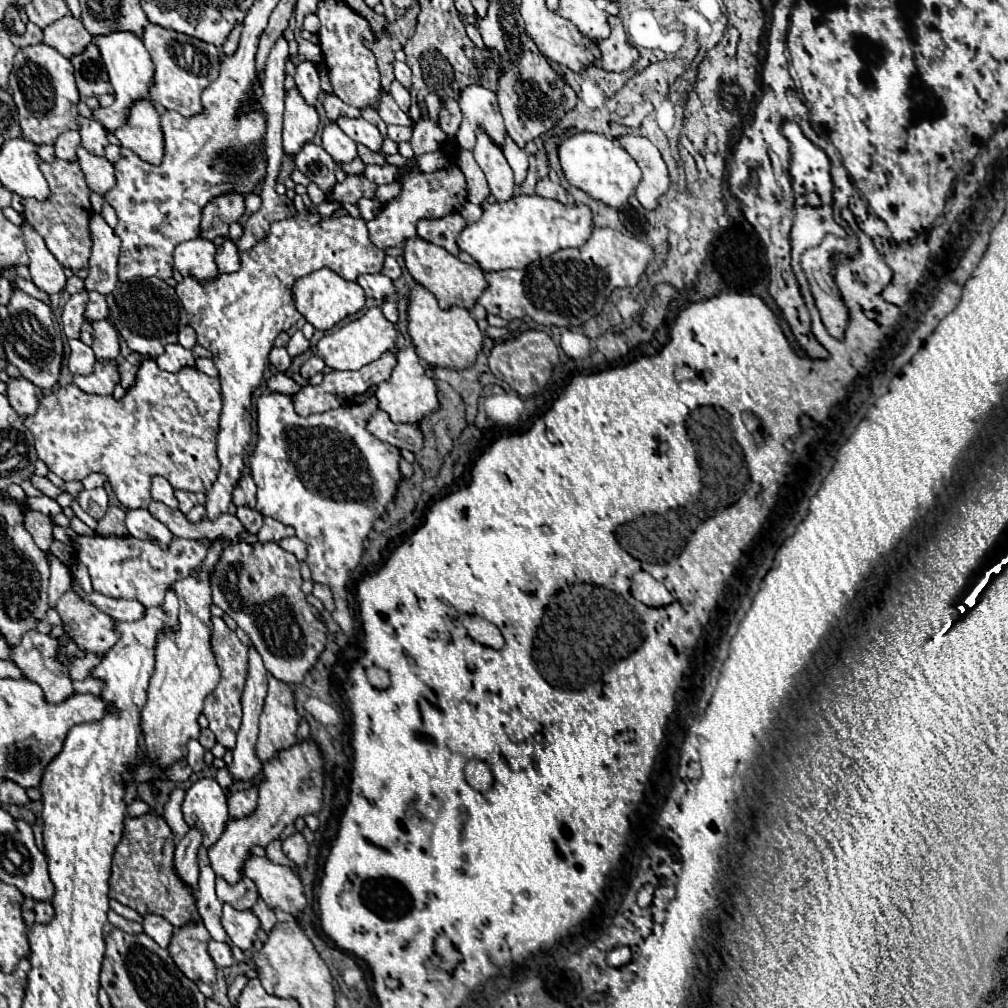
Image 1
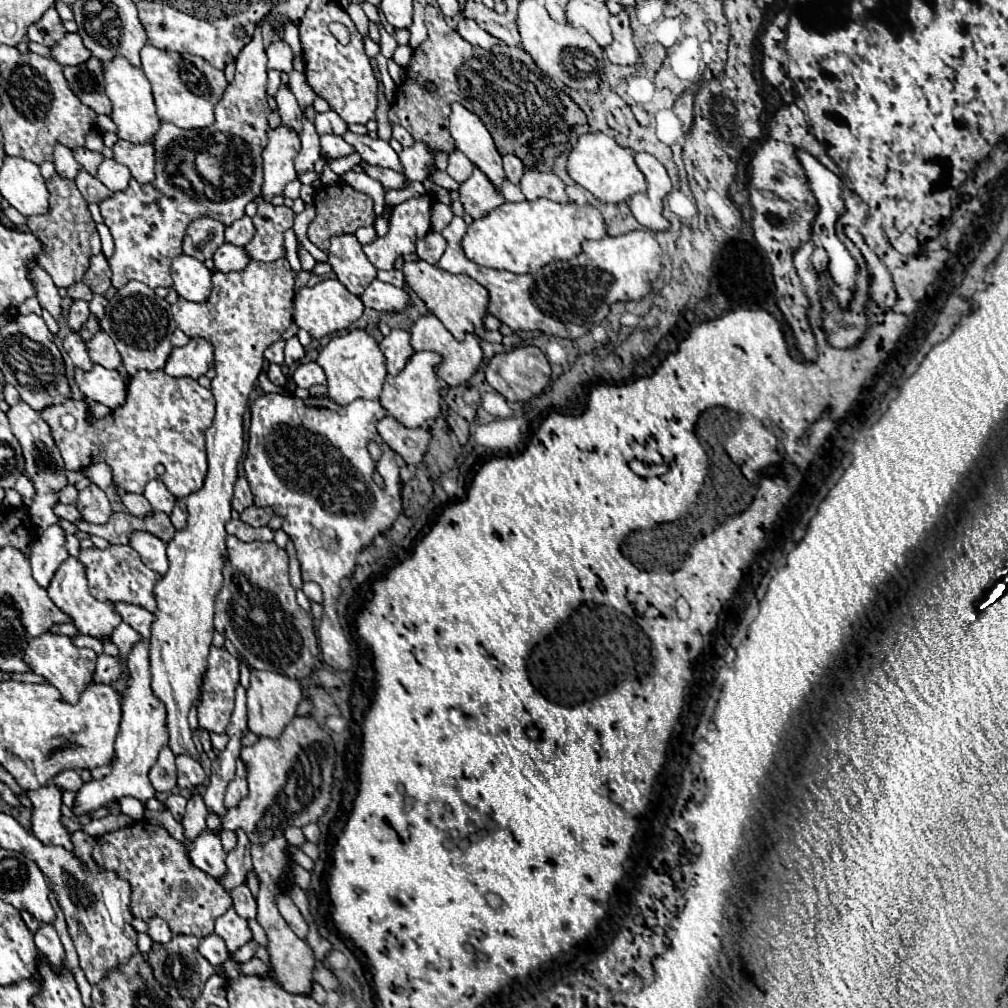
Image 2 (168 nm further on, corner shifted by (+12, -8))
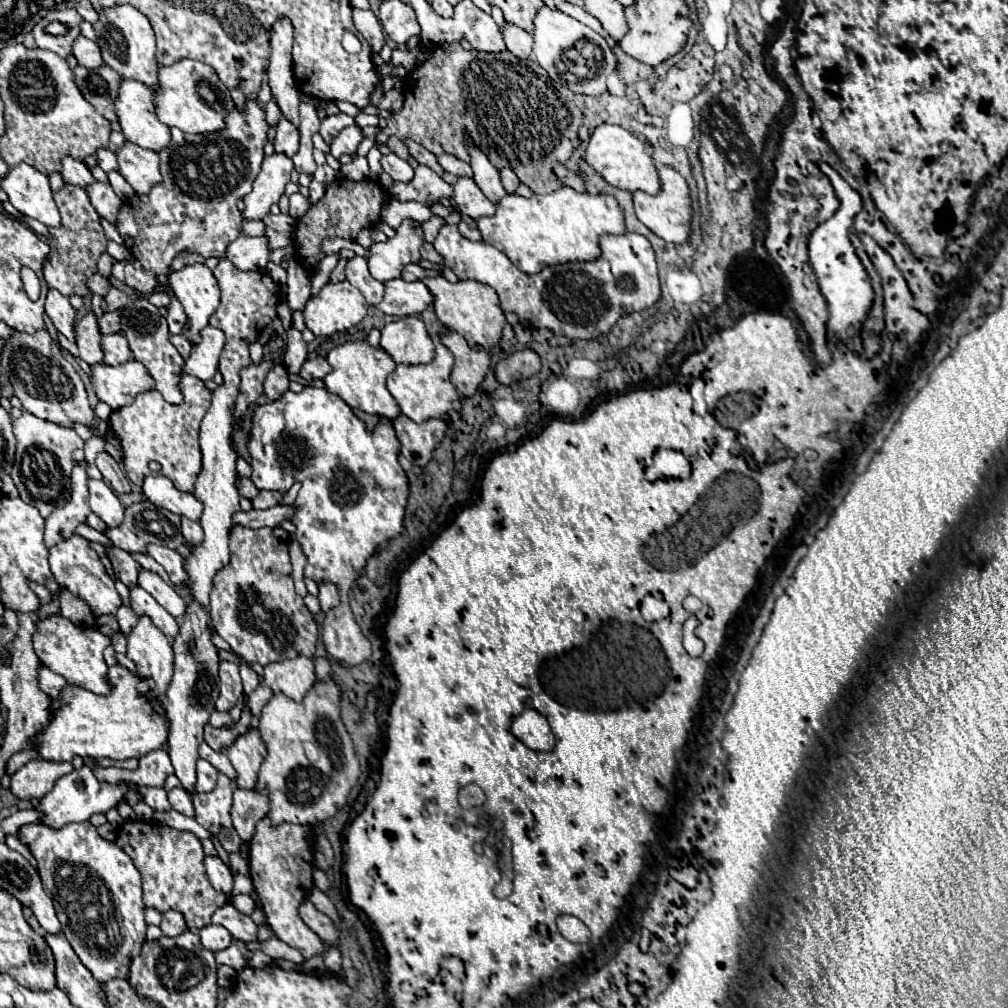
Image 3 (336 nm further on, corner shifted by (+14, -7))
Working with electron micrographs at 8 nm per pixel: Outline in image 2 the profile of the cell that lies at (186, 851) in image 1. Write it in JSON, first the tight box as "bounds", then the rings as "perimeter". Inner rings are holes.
{"bounds":[181,794,207,840],"perimeter":[[[193,794],[187,800],[187,812],[185,812],[183,820],[181,820],[181,824],[185,826],[185,836],[189,840],[199,836],[205,830],[205,820],[207,820],[207,808],[203,804],[203,796]]]}

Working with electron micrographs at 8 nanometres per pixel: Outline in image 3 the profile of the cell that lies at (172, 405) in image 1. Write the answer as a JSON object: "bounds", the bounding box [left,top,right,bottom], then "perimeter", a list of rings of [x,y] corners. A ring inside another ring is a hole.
{"bounds":[109,373,211,493],"perimeter":[[[181,373],[179,387],[183,393],[183,403],[179,405],[167,403],[161,393],[153,389],[143,391],[131,405],[121,407],[109,415],[109,433],[119,439],[123,449],[123,469],[129,481],[137,487],[143,485],[147,475],[155,475],[149,469],[149,461],[157,461],[161,465],[159,475],[171,479],[173,485],[183,493],[193,491],[193,483],[201,471],[199,425],[205,417],[205,411],[209,409],[211,391],[201,379],[187,373]]]}

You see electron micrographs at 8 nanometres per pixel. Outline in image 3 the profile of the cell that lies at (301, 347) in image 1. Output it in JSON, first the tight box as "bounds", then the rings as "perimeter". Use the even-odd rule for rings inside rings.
{"bounds":[283,329,307,373],"perimeter":[[[289,329],[287,331],[287,341],[285,341],[287,349],[285,349],[285,357],[283,357],[283,365],[289,373],[299,373],[303,361],[307,359],[307,343],[301,339],[301,333],[297,329]]]}

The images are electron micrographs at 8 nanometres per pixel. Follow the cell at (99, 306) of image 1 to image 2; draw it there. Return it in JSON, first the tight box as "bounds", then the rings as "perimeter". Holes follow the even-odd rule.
{"bounds":[89,294,107,318],"perimeter":[[[95,294],[93,300],[89,302],[89,306],[91,306],[91,314],[95,314],[97,318],[103,318],[103,314],[105,314],[105,306],[107,306],[107,298]]]}

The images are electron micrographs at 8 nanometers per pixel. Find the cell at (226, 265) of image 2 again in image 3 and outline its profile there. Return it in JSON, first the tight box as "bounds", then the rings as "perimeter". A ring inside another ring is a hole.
{"bounds":[225,235,269,269],"perimeter":[[[239,235],[225,251],[225,259],[229,259],[237,269],[265,269],[269,261],[269,249],[265,237],[247,237]]]}

